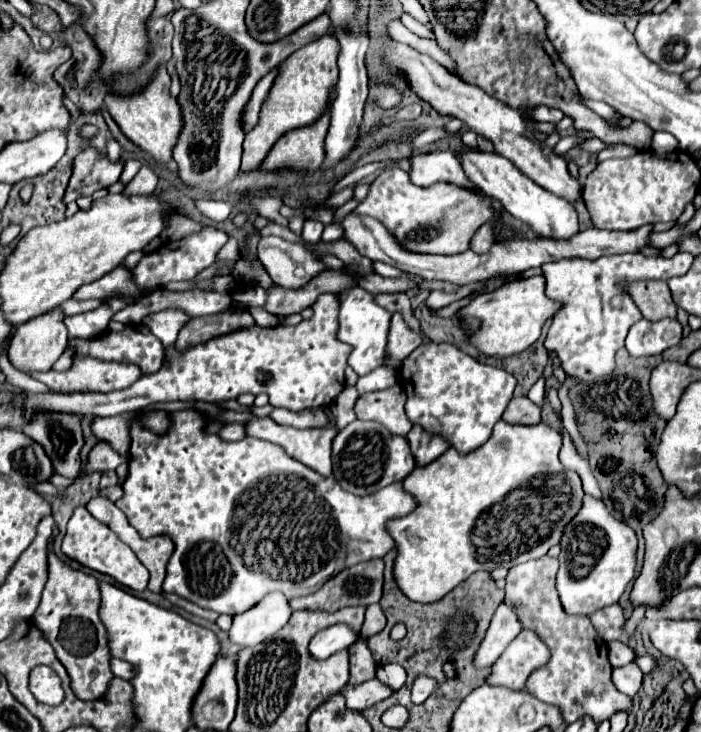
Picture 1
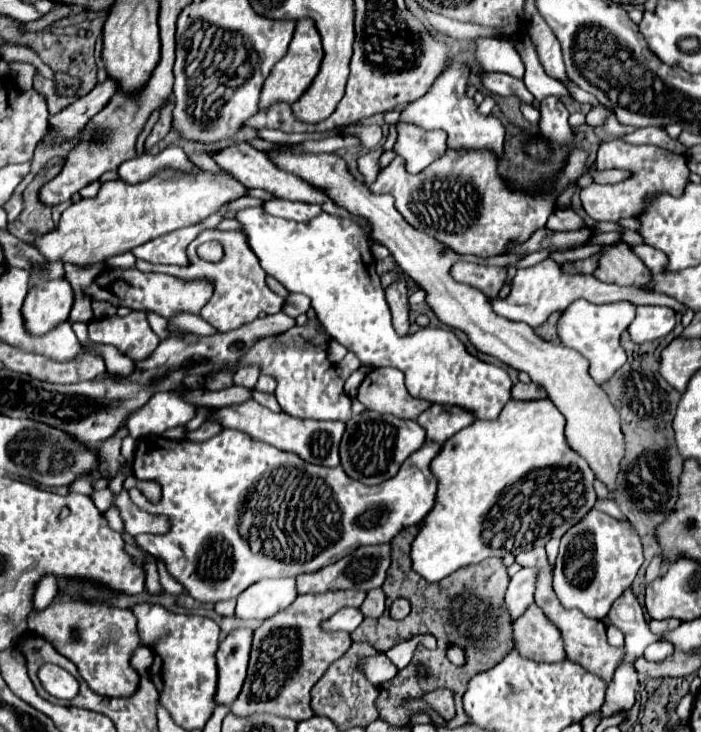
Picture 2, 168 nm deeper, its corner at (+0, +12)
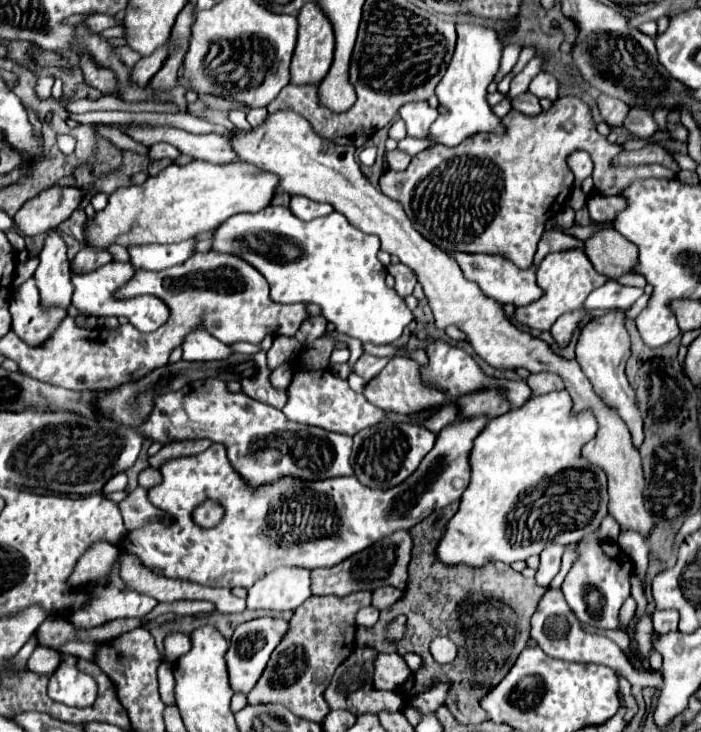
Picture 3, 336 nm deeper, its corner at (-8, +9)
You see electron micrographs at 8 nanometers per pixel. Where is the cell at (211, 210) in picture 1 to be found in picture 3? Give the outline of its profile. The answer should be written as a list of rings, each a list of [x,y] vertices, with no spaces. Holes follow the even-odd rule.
[[[292,195],[290,211],[302,221],[312,221],[316,217],[324,217],[324,215],[332,213],[334,207],[326,205],[326,203],[316,203],[316,201],[312,201],[308,197],[302,197],[302,195]]]

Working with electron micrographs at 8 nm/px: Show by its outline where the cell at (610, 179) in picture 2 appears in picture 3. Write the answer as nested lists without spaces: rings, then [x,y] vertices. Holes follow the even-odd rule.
[[[558,97],[548,111],[538,115],[524,115],[516,109],[510,109],[504,117],[504,135],[472,135],[472,139],[464,139],[464,143],[456,147],[434,145],[416,157],[412,157],[410,165],[404,171],[384,171],[380,177],[380,189],[390,199],[396,199],[416,231],[424,235],[430,243],[446,251],[464,251],[464,253],[500,253],[506,255],[516,267],[528,269],[534,261],[536,245],[544,233],[544,223],[553,219],[565,207],[574,173],[568,167],[568,157],[574,151],[590,153],[594,161],[594,185],[598,193],[616,195],[634,179],[648,177],[678,177],[676,171],[666,169],[662,165],[636,165],[636,167],[616,167],[612,159],[623,148],[608,143],[596,131],[596,123],[592,119],[590,107],[580,97]]]

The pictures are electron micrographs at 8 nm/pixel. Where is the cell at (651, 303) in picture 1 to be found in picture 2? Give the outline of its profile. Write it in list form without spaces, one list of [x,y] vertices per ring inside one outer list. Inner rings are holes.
[[[618,242],[614,246],[604,248],[600,258],[600,266],[594,276],[608,284],[618,286],[634,286],[640,290],[652,290],[652,274],[644,266],[644,262],[632,252],[626,242]]]

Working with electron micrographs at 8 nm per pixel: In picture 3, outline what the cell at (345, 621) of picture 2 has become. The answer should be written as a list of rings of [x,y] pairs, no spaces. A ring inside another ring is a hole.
[[[364,607],[364,609],[360,609],[358,611],[358,615],[356,615],[356,621],[358,621],[358,625],[366,625],[366,627],[372,627],[376,621],[378,621],[378,609],[376,607]]]

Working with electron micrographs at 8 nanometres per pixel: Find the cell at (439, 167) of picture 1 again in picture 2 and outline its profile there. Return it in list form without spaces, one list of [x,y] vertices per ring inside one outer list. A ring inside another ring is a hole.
[[[398,124],[398,138],[394,152],[406,160],[406,172],[418,174],[432,160],[438,160],[446,152],[446,136],[440,130],[426,132],[414,124]]]

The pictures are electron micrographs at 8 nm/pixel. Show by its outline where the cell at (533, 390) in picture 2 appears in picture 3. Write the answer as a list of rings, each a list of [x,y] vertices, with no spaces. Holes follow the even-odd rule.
[[[530,373],[528,377],[528,385],[532,389],[532,395],[544,395],[544,393],[550,393],[550,391],[560,391],[564,389],[564,383],[558,375],[552,375],[552,373]]]

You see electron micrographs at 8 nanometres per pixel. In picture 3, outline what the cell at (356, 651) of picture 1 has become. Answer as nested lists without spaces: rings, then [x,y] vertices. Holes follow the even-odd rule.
[[[354,649],[352,655],[336,669],[332,683],[328,685],[324,697],[330,705],[330,709],[348,709],[352,713],[380,713],[380,711],[400,711],[404,707],[404,701],[394,691],[376,691],[372,683],[372,667],[378,657],[378,651],[374,649]]]

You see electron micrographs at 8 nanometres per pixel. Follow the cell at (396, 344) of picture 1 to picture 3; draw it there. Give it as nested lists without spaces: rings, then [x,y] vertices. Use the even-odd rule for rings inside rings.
[[[396,263],[396,265],[388,265],[388,273],[396,279],[396,293],[400,297],[406,297],[412,293],[414,285],[416,285],[416,273],[410,271],[410,267],[402,265],[402,263]]]

